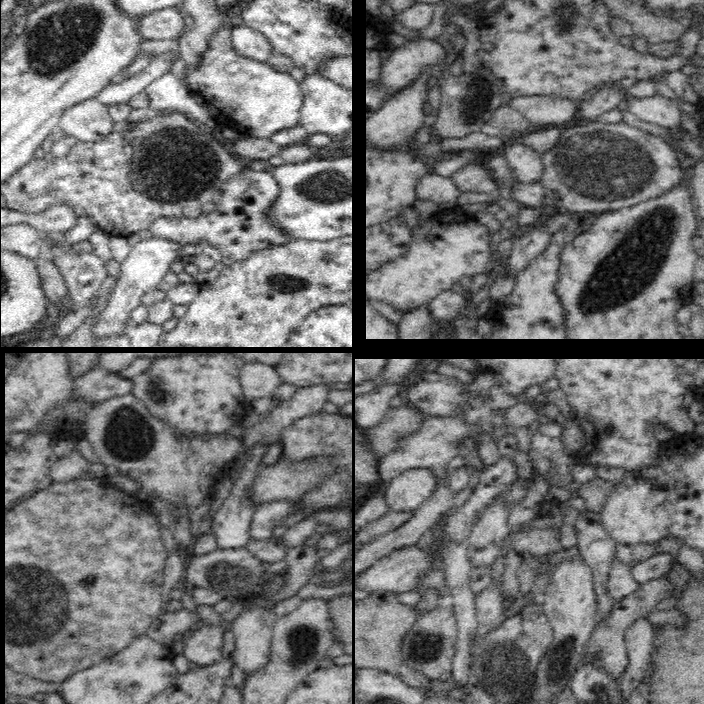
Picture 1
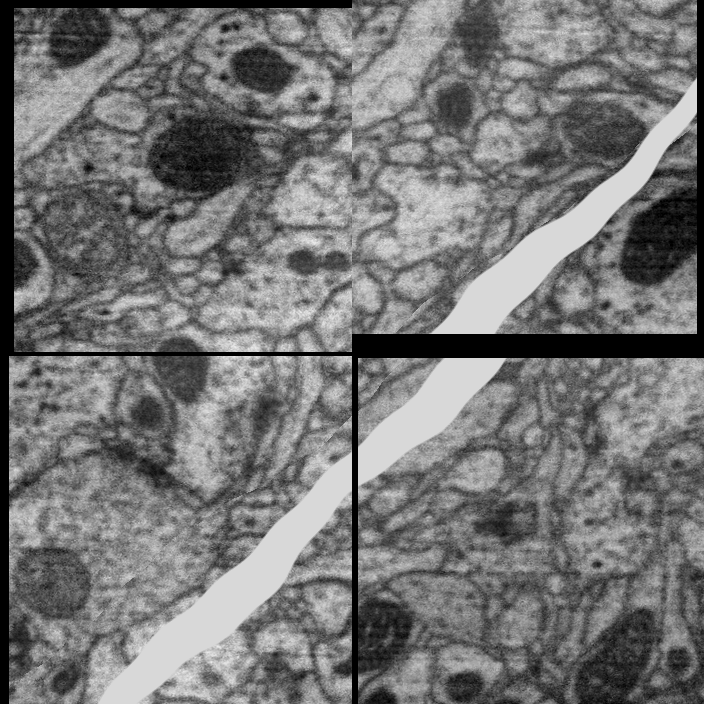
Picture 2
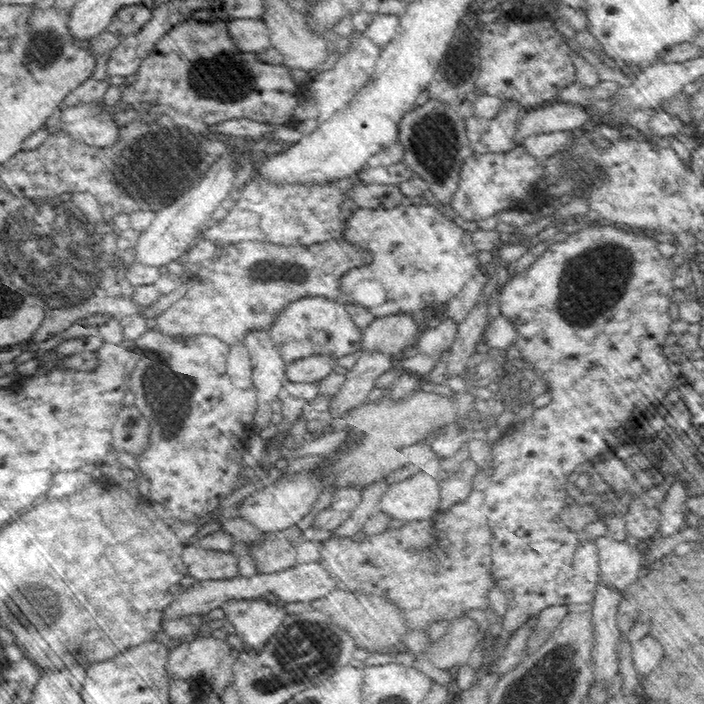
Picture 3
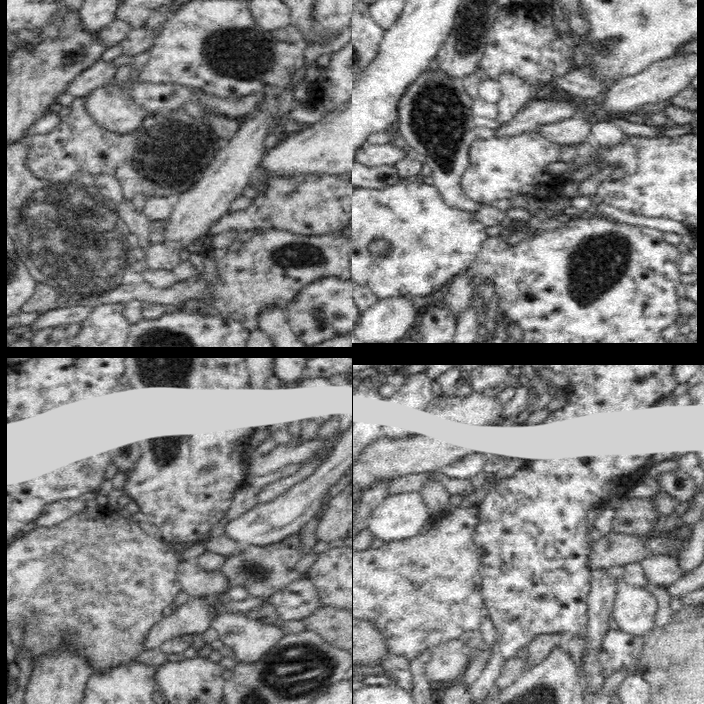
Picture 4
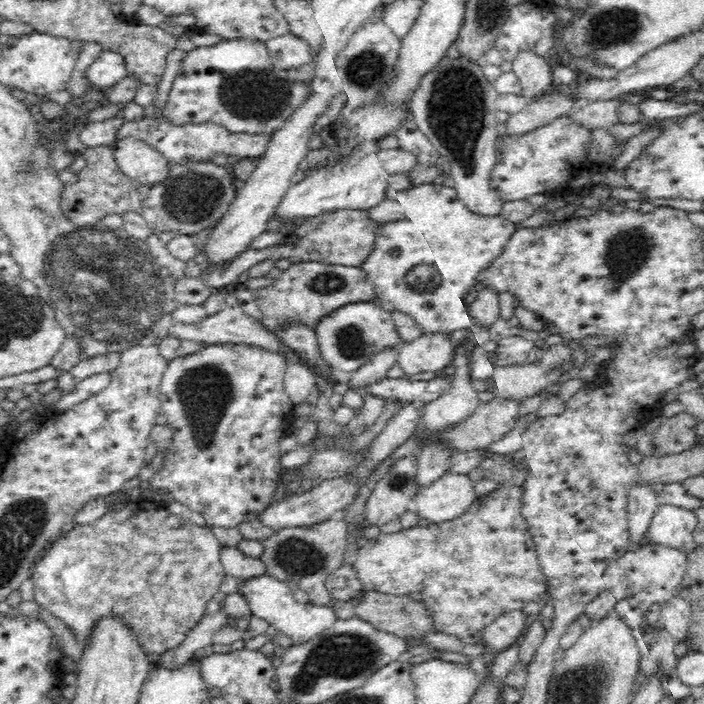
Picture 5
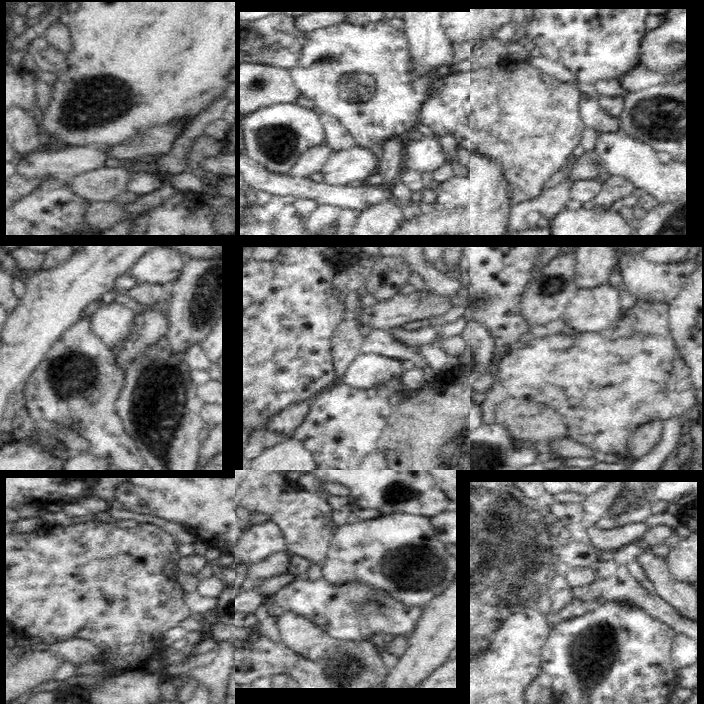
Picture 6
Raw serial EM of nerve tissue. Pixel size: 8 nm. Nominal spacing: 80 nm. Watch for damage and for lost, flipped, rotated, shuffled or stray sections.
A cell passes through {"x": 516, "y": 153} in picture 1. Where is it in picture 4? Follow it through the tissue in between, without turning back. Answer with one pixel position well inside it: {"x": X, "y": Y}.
{"x": 516, "y": 92}

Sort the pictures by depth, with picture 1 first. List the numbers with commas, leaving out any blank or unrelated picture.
1, 2, 3, 4, 5, 6

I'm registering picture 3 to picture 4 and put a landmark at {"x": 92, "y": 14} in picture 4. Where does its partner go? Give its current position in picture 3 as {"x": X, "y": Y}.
{"x": 74, "y": 34}

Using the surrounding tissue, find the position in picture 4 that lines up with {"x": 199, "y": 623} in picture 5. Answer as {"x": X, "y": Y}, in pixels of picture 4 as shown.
{"x": 149, "y": 628}

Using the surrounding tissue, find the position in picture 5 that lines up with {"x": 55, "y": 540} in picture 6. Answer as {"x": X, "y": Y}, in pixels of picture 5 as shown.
{"x": 575, "y": 230}

